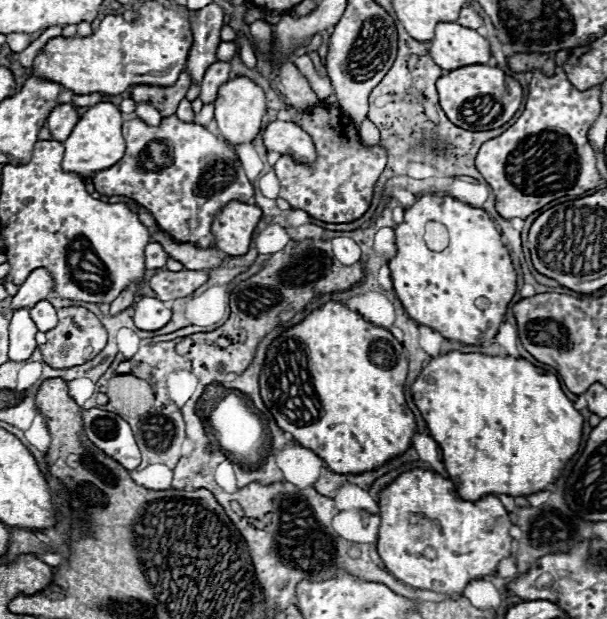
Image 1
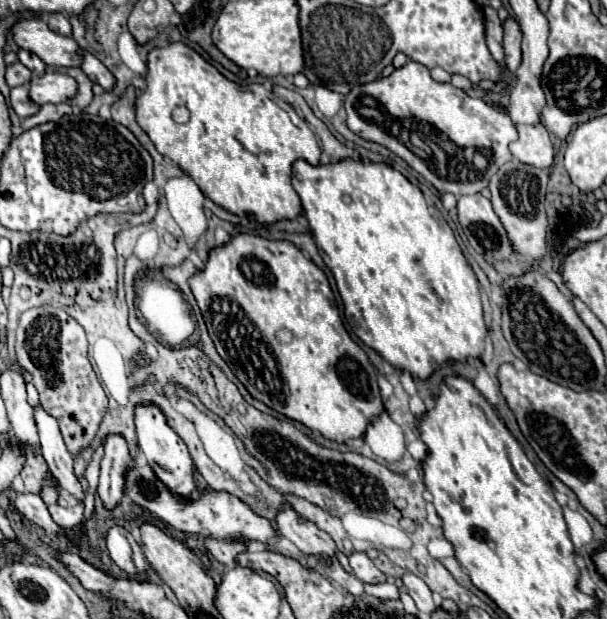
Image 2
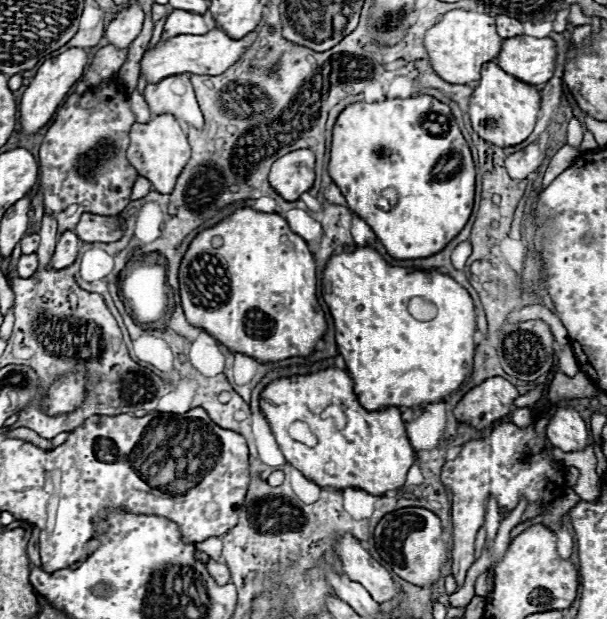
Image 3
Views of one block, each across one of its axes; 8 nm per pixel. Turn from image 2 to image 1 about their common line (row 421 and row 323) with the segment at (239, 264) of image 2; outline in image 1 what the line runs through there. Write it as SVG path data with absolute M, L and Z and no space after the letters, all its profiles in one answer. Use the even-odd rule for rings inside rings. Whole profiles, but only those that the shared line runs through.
M330 300L330 302L322 304L320 308L312 310L302 322L284 328L282 334L278 338L274 338L274 342L268 346L266 360L264 360L264 366L260 372L260 396L264 400L264 406L268 406L268 410L272 412L276 424L284 432L290 432L294 436L294 440L298 440L304 448L310 448L314 454L318 454L328 464L328 468L332 472L336 472L336 474L362 474L366 470L374 470L376 466L382 466L390 458L394 458L394 456L398 456L410 448L412 434L416 432L416 420L414 420L414 414L410 412L410 408L406 406L406 400L404 400L406 372L408 372L408 360L404 356L402 344L386 328L378 328L376 324L366 322L358 312L350 310L348 306Z

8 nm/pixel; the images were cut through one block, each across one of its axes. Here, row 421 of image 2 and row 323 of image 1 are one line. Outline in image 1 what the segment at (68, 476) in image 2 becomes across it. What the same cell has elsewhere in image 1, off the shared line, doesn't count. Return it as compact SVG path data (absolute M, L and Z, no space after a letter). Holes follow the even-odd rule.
M40 300L34 308L30 308L30 316L36 322L36 328L40 332L48 332L50 328L56 326L56 308L48 300Z

